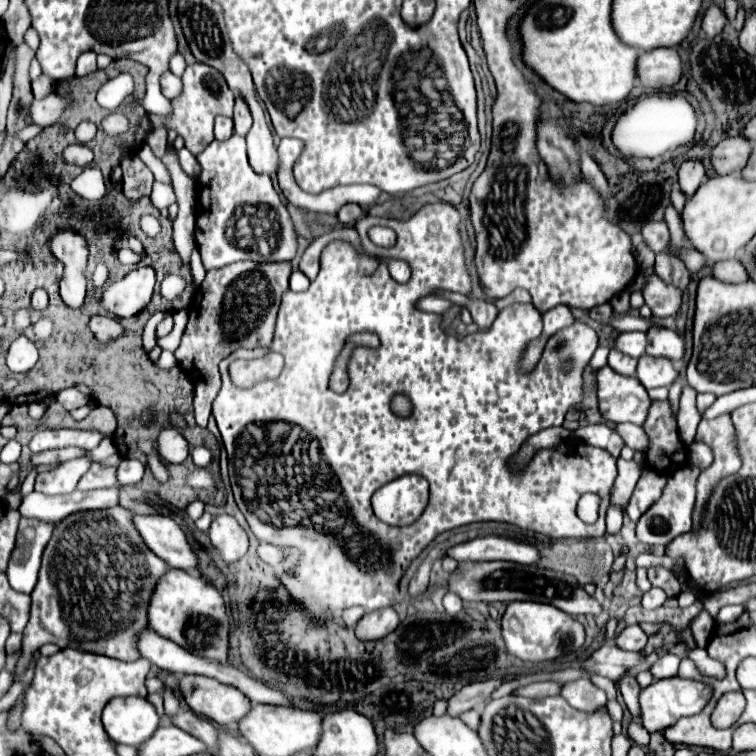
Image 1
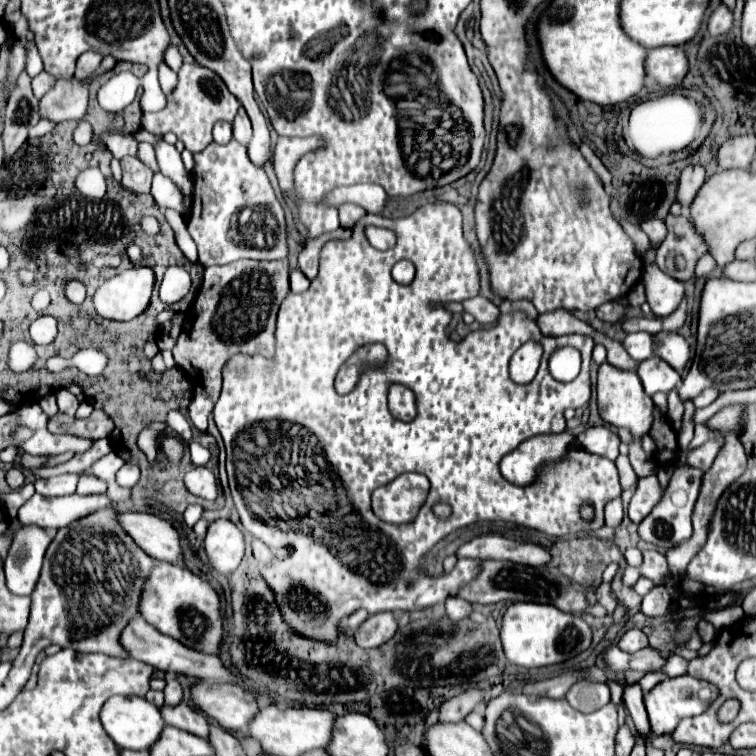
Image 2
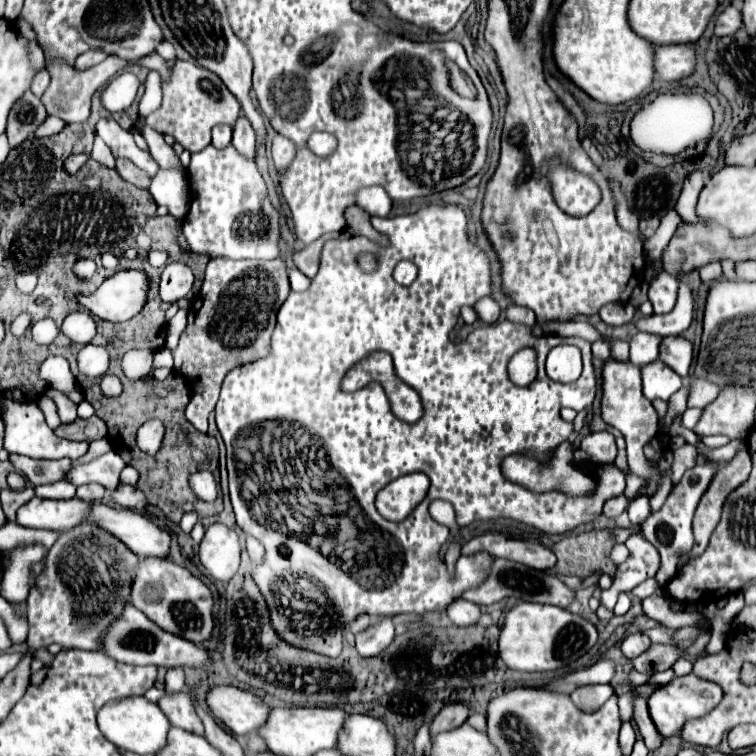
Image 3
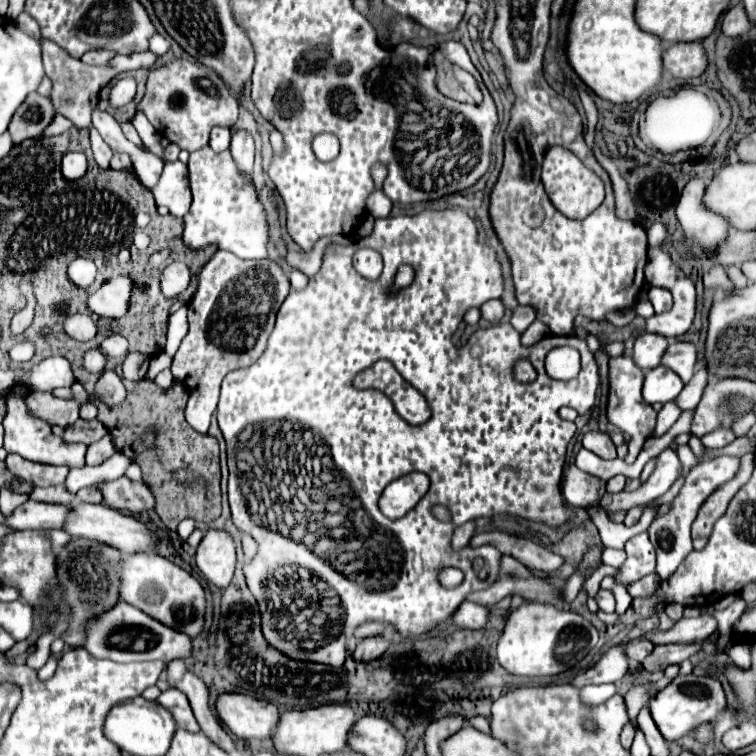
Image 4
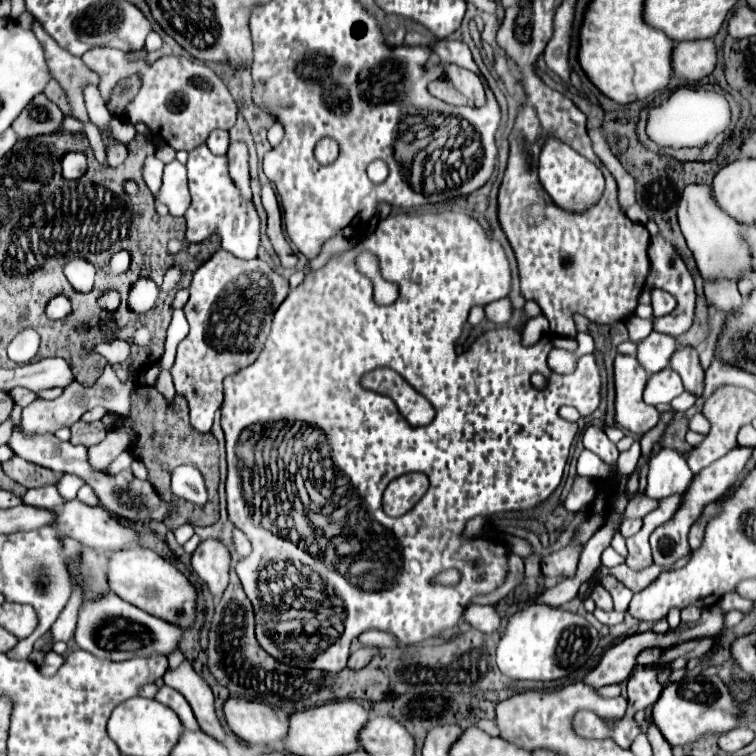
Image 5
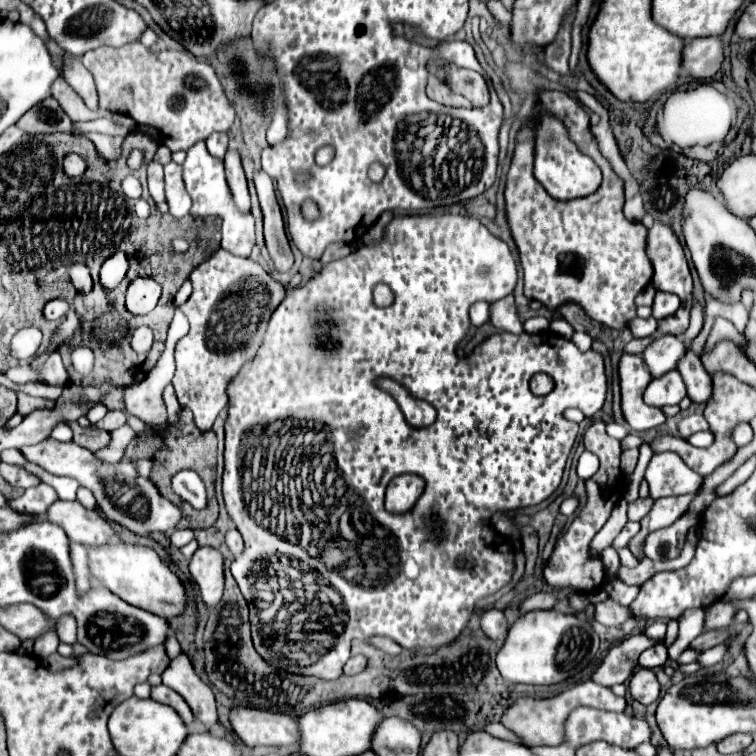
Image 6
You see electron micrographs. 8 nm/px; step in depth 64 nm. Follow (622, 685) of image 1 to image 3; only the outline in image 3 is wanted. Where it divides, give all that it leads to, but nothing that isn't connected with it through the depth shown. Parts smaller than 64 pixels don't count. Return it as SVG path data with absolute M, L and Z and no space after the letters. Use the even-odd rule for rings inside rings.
M634 694L634 722L638 726L638 732L644 740L644 744L650 750L656 750L660 746L660 734L656 732L656 726L652 724L652 718L650 718L648 708L646 708L646 700L638 694Z

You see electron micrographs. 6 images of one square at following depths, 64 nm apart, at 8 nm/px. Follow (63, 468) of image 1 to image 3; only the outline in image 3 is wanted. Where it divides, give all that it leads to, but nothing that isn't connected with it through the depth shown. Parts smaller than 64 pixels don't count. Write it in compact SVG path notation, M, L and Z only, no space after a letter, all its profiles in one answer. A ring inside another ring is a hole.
M62 478L62 480L52 482L52 484L36 486L36 496L40 496L40 498L66 500L66 498L70 498L70 496L76 496L76 486L74 486L68 478Z

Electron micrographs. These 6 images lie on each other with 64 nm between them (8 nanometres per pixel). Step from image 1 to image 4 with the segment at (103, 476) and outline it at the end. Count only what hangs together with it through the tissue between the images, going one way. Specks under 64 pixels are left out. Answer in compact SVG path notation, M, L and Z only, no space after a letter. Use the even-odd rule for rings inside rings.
M98 486L80 488L80 490L76 492L76 496L78 496L78 500L82 500L82 502L102 502L102 492L100 492Z

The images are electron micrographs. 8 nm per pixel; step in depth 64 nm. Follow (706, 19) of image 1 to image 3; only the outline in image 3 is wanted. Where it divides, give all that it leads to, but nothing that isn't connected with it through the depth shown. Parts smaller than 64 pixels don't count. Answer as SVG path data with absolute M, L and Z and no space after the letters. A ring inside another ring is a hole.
M726 6L722 8L722 12L716 16L716 24L714 24L714 34L716 36L728 36L736 30L742 28L742 16L734 6Z

